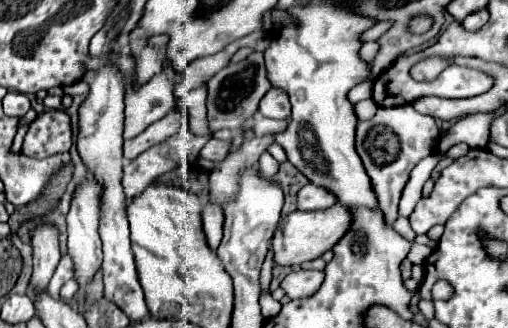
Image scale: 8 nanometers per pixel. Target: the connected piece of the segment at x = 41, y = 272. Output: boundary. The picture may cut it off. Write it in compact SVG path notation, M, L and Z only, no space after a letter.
M42 224L36 230L32 230L32 250L34 250L34 272L30 278L28 298L36 300L40 292L46 292L50 276L54 274L54 268L60 260L60 248L58 248L58 230Z

